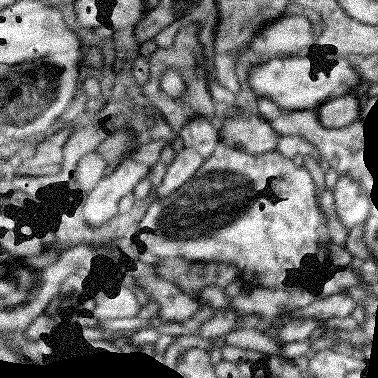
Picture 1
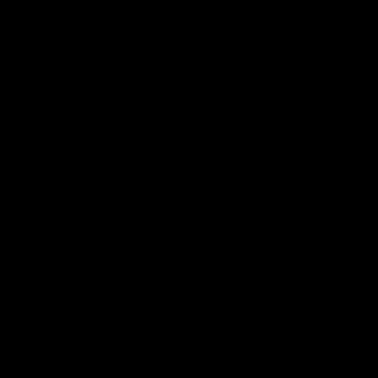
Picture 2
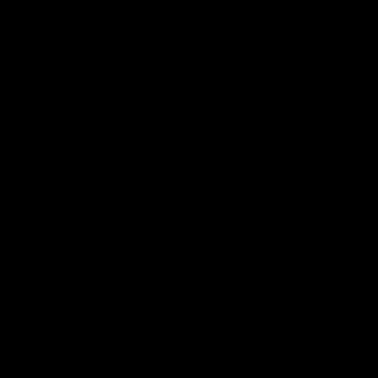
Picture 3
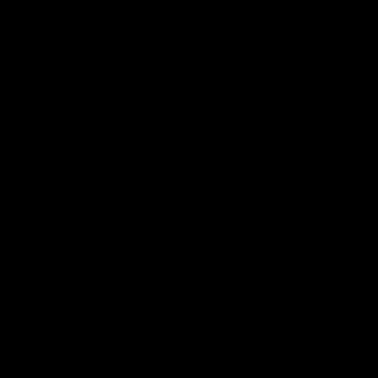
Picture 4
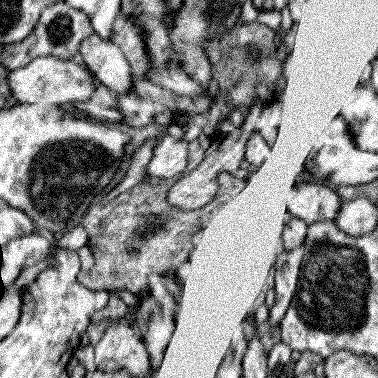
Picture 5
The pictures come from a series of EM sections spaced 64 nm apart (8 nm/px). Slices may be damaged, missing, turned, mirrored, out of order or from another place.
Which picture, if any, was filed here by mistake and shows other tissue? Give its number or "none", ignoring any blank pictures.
none

